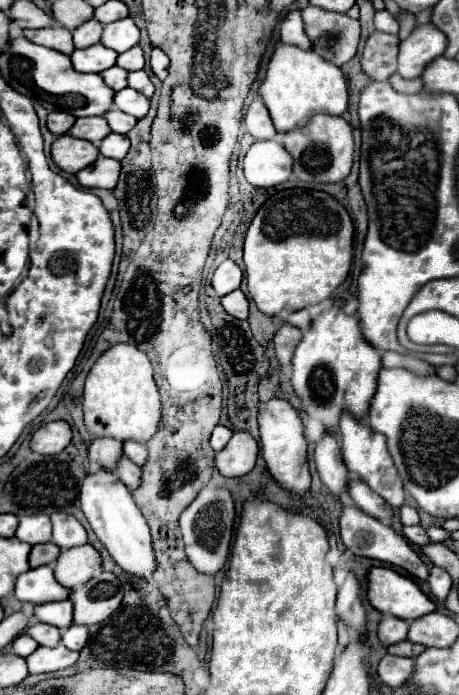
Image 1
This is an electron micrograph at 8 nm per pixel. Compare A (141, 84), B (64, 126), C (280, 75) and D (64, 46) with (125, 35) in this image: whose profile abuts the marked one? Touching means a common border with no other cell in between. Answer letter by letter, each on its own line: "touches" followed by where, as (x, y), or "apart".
A: apart
B: apart
C: apart
D: apart

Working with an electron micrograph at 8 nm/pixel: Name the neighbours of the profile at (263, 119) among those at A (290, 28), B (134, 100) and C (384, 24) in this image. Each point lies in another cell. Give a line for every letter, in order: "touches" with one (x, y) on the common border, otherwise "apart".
A: apart
B: apart
C: apart

